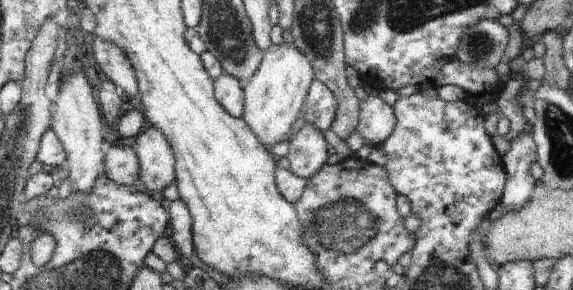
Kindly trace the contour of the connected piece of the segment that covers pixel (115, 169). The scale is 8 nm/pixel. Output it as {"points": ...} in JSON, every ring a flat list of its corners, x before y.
{"points":[[114,144,106,154,106,175,122,186,132,186,141,177,141,161,130,146]]}

